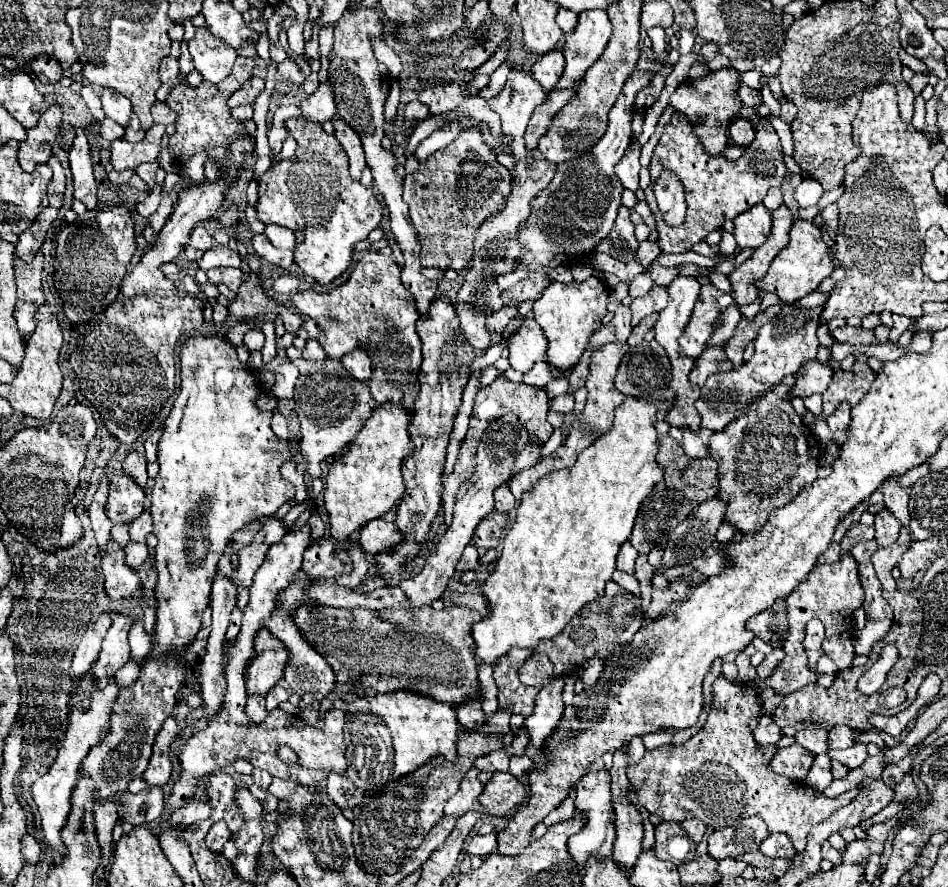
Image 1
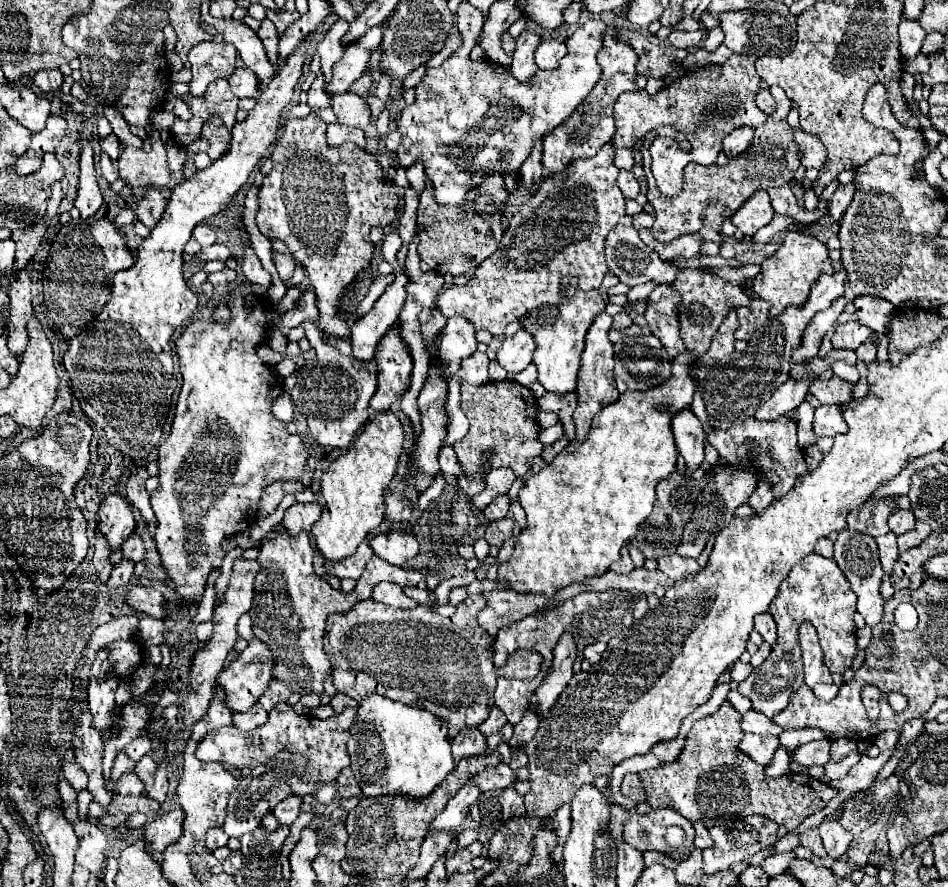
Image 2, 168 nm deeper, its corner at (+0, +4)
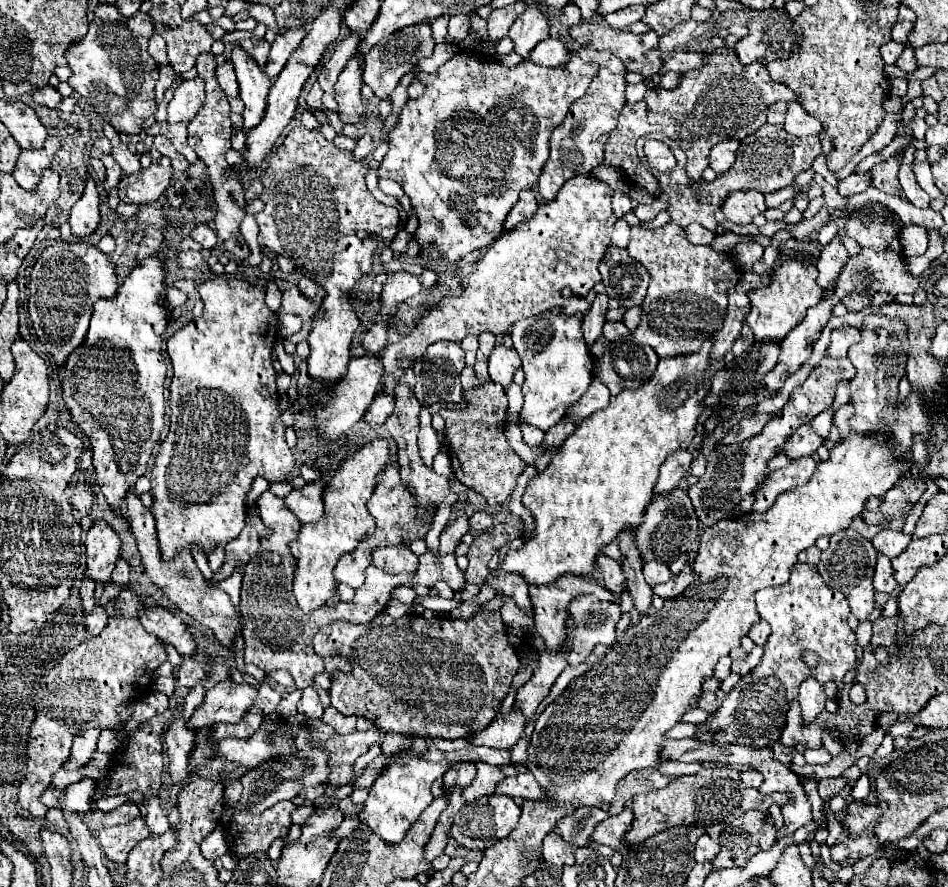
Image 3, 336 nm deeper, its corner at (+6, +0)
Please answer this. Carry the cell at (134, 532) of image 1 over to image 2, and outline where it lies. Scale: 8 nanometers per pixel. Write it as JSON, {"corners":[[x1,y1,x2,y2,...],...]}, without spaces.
{"corners":[[132,533,126,541,124,541,124,545,122,545,122,553,124,553,124,557,128,557,130,561,142,561,144,559,144,541,142,541,142,537,138,535,138,533]]}

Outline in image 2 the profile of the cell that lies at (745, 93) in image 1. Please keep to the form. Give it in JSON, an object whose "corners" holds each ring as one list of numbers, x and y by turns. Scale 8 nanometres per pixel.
{"corners":[[760,89,760,93,756,93,756,105,768,115,774,111,774,97,768,93,768,89]]}

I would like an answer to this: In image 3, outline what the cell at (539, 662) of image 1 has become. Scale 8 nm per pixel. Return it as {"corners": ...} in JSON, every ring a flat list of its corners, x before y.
{"corners":[[478,611,474,613,474,617,470,619,424,619,422,615,404,615,400,619,390,617,388,613,378,613,378,617,374,617,374,621,370,621,370,625,354,625,354,623,346,623,346,621,338,621,332,625,321,627,314,637,314,651,320,657,328,657,334,653,342,653,350,659,352,663,352,673,346,675,342,671,334,673,332,679,332,691,330,691,330,699,332,705,342,713,342,715,360,715,370,719,376,727,384,729,384,731,394,731,394,733,402,733,402,735,418,735,418,737,432,737,432,739,464,739,470,733,482,731,486,729,486,725,490,725,490,721,494,721,494,717,498,715,504,697,510,691,512,685,512,677,518,673,520,669,520,661,516,651,508,645,508,637,506,637,506,625,502,623,500,613,488,613,488,611]]}

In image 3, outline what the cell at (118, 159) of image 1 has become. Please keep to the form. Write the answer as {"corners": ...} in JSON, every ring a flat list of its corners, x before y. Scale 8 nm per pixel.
{"corners":[[162,157,160,163,152,163,148,169,142,169,136,175,122,177,118,183,118,195,124,203,150,203,164,195,170,185,172,165,168,157]]}

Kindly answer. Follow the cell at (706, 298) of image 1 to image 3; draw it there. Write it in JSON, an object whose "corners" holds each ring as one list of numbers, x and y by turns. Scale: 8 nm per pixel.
{"corners":[[670,221,658,229,632,227,628,255,650,273,648,295,642,301,642,317,632,333,638,343,650,345,658,357,678,357,698,351,704,341,722,329,728,289,742,277,730,253,718,253,706,245,692,245,684,229]]}

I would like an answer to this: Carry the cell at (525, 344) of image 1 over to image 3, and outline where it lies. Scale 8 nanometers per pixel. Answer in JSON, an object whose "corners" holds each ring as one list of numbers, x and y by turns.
{"corners":[[504,345,494,347,490,359,488,359,488,373,494,383,500,383,502,387,508,387,512,383,514,371,520,367,520,357,516,349,508,349]]}

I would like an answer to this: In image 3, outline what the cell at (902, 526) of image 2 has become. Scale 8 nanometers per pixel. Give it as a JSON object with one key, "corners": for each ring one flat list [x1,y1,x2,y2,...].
{"corners":[[882,529,878,535,872,537,872,545,880,555,886,555,888,559,898,557,910,543,912,537,904,535,902,531,894,531,894,529]]}

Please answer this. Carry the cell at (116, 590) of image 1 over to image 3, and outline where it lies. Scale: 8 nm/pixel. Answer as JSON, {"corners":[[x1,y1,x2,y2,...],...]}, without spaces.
{"corners":[[146,607,140,613,140,621,150,635,172,645,180,655,192,657,196,653,196,643,192,639,192,633,180,621,180,617,172,615,170,611,162,607]]}

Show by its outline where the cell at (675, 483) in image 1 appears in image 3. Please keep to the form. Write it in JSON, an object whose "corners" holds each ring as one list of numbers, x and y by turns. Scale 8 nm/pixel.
{"corners":[[672,489,668,495,654,497,646,507,642,525,636,529,636,543,638,549,642,551,644,561,672,563,680,555,690,553,696,537,698,537,698,517,694,517,694,507,690,503,690,497,682,489]]}

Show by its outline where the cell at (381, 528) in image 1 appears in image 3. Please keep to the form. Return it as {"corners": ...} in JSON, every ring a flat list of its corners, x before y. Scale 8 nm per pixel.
{"corners":[[406,545,380,547,372,553,372,563,384,573,414,573,418,569,418,557]]}

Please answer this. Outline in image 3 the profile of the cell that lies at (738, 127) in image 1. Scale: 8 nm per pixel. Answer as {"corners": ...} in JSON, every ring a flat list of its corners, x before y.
{"corners":[[722,141,714,145,710,153,710,167,716,171,716,175,726,173,734,165,736,149,738,149,738,141]]}

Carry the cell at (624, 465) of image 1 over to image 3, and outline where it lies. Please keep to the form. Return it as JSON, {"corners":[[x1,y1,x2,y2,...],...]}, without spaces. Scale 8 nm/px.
{"corners":[[706,341,698,353,660,359,654,377,646,385,638,389,624,389,622,393,610,397,610,405,606,409,592,413,576,427,576,431,562,443,562,449,556,451,548,467,536,475,524,491,522,503,534,513,536,535,522,549,508,551,496,573,520,573,530,585,548,585,566,573,588,575,594,571,596,555,604,545,616,539,624,527,638,527,642,523,660,465,670,453,692,445,698,415,704,411,702,397,710,391,714,373,726,367,724,361,710,361,710,349,712,341]]}

